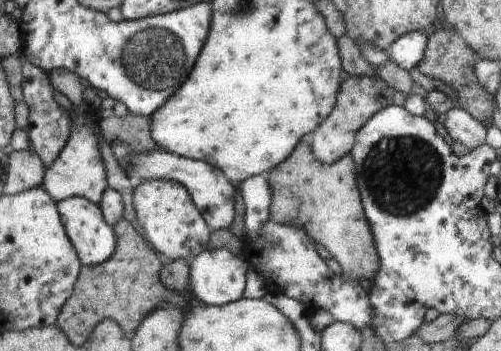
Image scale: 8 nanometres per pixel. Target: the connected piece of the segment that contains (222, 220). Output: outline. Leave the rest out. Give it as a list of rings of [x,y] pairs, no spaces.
[[[155,149],[151,153],[137,153],[130,158],[130,169],[126,173],[131,176],[134,183],[145,183],[160,179],[165,181],[176,181],[182,183],[188,188],[189,195],[192,196],[193,203],[203,213],[208,220],[209,227],[214,230],[229,229],[233,223],[233,197],[235,189],[227,181],[227,176],[219,168],[213,167],[212,164],[186,158],[183,156],[169,153],[163,149]]]

